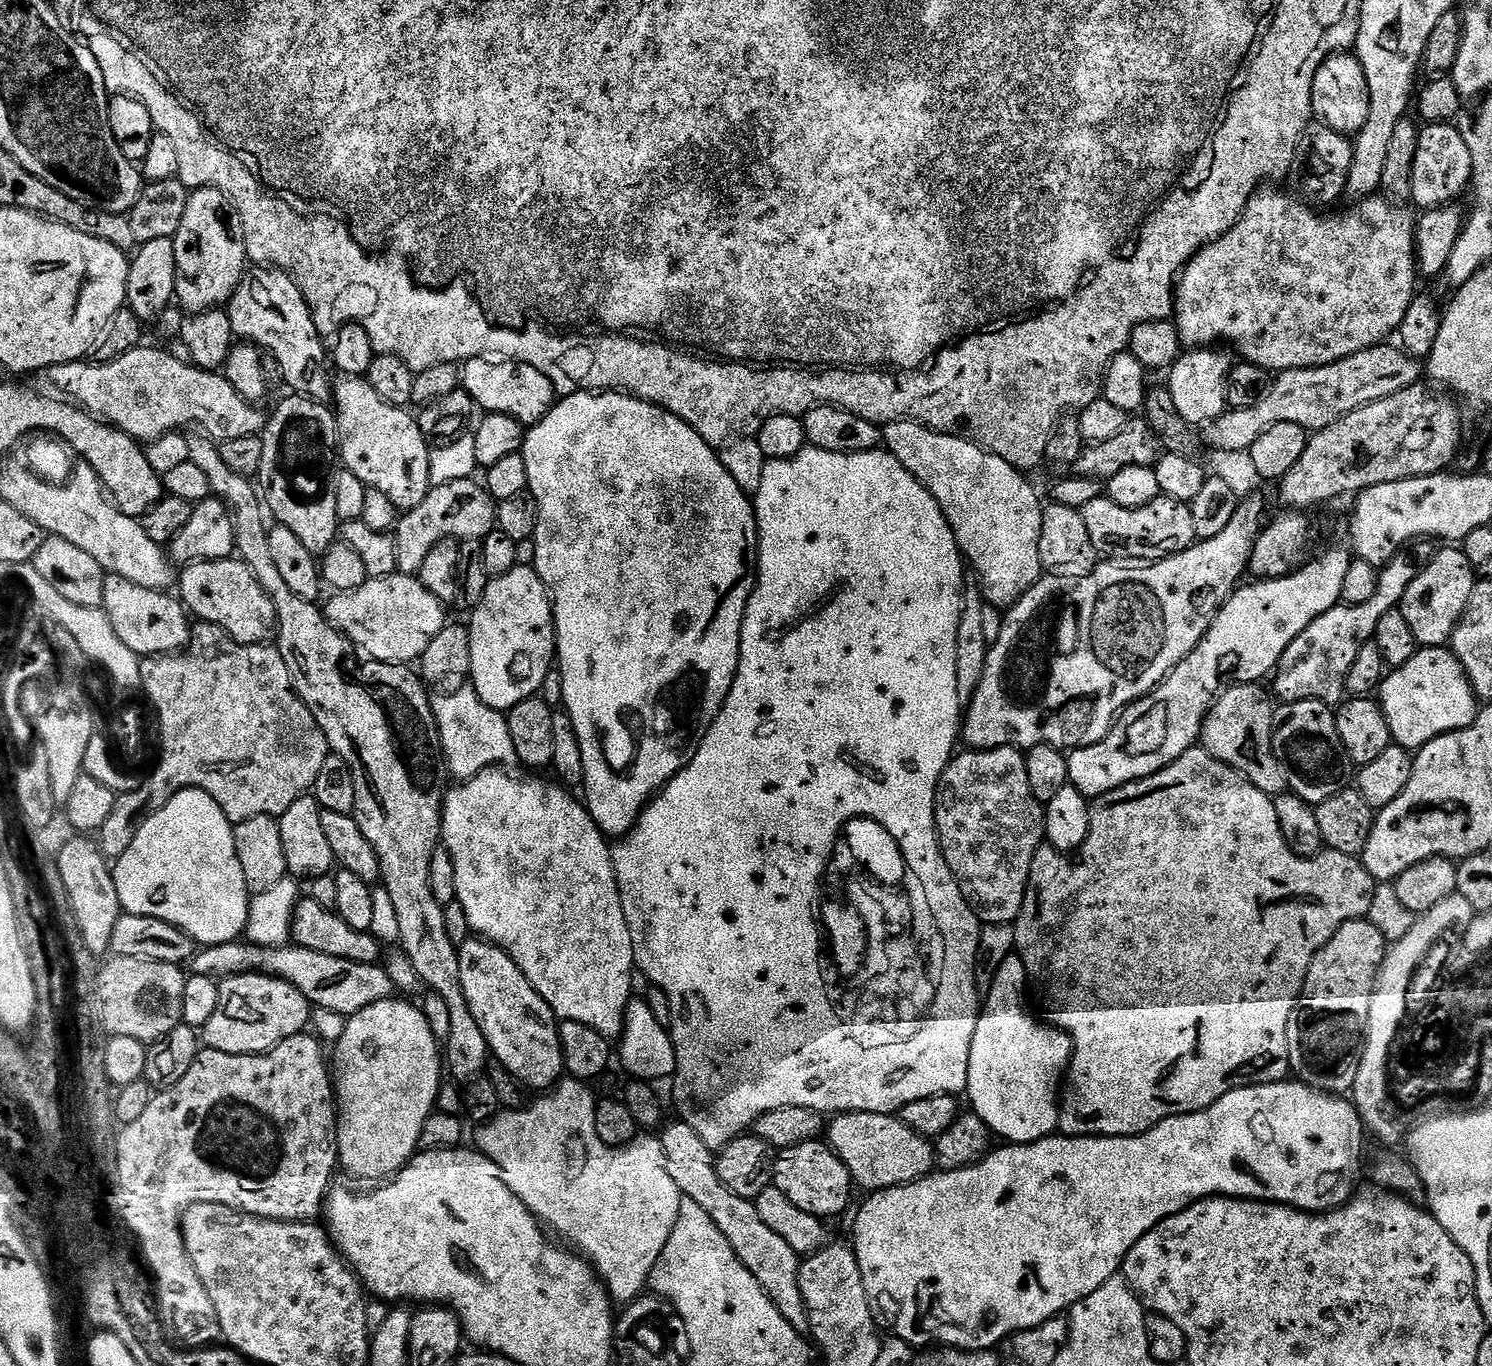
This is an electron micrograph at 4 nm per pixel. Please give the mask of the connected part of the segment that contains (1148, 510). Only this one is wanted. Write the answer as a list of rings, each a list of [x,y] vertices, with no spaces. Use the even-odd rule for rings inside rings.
[[[1161,495],[1159,500],[1150,506],[1138,510],[1126,510],[1107,498],[1101,498],[1090,502],[1082,509],[1086,531],[1090,533],[1090,542],[1094,542],[1094,550],[1097,557],[1108,560],[1140,560],[1136,562],[1159,562],[1168,560],[1171,556],[1181,556],[1187,548],[1197,543],[1196,531],[1194,530],[1194,514],[1191,507],[1180,504],[1177,500]]]

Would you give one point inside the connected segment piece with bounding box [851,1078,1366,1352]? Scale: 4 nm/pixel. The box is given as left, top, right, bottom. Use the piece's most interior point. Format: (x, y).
(1002, 1247)

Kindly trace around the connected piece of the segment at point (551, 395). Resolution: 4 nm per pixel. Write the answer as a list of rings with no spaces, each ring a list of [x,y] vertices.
[[[488,358],[469,360],[462,368],[462,388],[485,413],[494,416],[507,416],[521,426],[537,424],[557,403],[556,387],[538,370],[528,364],[493,362]]]

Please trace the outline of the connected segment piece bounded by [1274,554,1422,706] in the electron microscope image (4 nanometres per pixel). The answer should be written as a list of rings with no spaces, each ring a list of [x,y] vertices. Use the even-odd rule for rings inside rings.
[[[1397,555],[1395,560],[1380,572],[1378,590],[1374,590],[1374,598],[1362,606],[1337,606],[1326,614],[1314,618],[1290,646],[1286,646],[1286,654],[1282,654],[1276,665],[1275,699],[1281,700],[1284,706],[1291,706],[1303,700],[1317,700],[1329,706],[1336,706],[1345,699],[1346,674],[1350,674],[1350,666],[1354,666],[1354,658],[1358,658],[1358,650],[1369,643],[1376,635],[1378,622],[1387,612],[1395,612],[1404,603],[1406,590],[1410,590],[1410,582],[1420,573],[1421,561],[1412,556]]]

